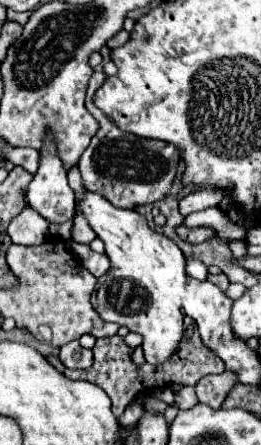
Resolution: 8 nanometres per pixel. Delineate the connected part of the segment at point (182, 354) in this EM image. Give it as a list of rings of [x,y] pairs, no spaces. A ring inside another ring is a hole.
[[[195,328],[189,340],[180,342],[182,346],[162,364],[150,364],[144,362],[142,366],[132,362],[132,348],[124,342],[124,338],[120,336],[110,336],[110,338],[98,338],[94,344],[94,364],[90,370],[66,370],[64,374],[68,378],[74,380],[88,380],[96,386],[100,386],[112,400],[112,412],[116,418],[120,418],[120,414],[124,412],[124,408],[130,404],[130,400],[136,394],[146,394],[152,388],[162,388],[172,384],[182,384],[182,386],[194,386],[196,380],[202,378],[202,374],[220,374],[226,370],[224,362],[210,350],[204,346],[204,342],[200,340],[199,333]]]

